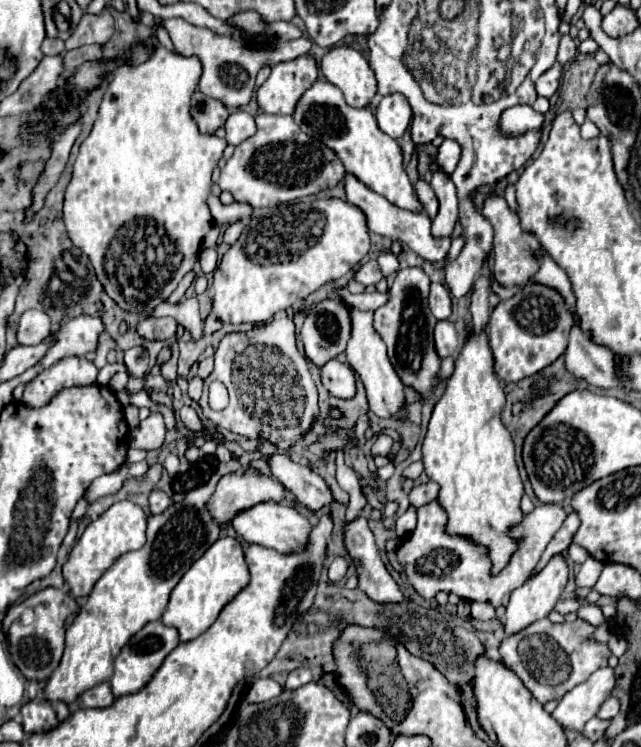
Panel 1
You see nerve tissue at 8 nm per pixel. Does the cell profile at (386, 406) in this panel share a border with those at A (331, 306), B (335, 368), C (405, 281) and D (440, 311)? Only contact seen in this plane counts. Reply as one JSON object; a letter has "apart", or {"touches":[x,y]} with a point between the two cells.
{"A":{"touches":[350,324]},"B":{"touches":[350,366]},"C":{"touches":[386,350]},"D":"apart"}

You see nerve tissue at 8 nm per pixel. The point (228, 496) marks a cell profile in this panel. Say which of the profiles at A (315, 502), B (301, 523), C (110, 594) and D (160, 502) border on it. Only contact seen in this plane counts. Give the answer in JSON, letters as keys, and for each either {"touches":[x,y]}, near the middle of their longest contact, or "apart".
{"A":{"touches":[282,484]},"B":{"touches":[254,505]},"C":{"touches":[211,512]},"D":"apart"}

